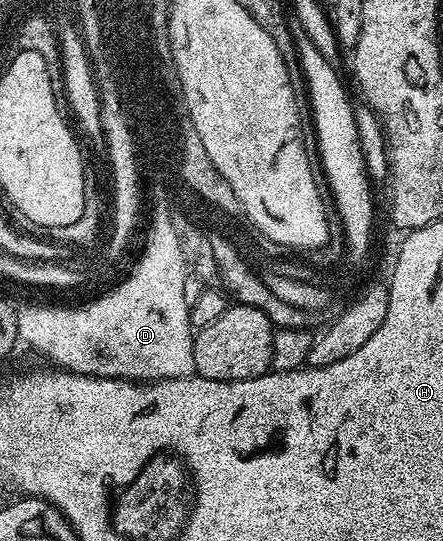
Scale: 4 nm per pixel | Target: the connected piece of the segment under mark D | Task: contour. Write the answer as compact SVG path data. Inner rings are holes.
M161 213L160 222L154 225L151 230L151 242L144 244L142 254L135 261L131 272L125 279L119 283L113 284L109 293L104 293L101 297L93 299L89 305L84 305L81 309L51 309L48 305L28 305L23 310L17 312L16 322L18 323L18 338L24 341L32 349L37 349L46 357L50 357L55 366L61 370L70 373L81 373L87 377L127 377L133 381L159 381L161 377L191 377L195 374L194 367L194 347L192 339L194 330L190 319L188 318L188 310L190 302L186 299L186 279L190 275L190 266L184 258L183 247L178 234L173 233L173 224L170 223L170 217Z

